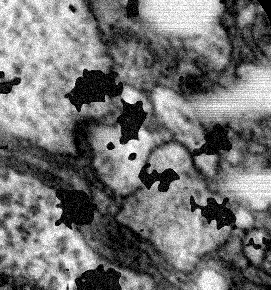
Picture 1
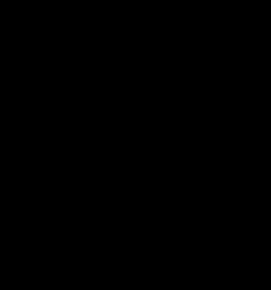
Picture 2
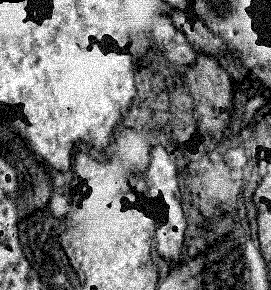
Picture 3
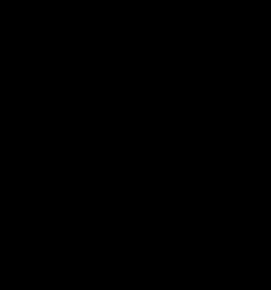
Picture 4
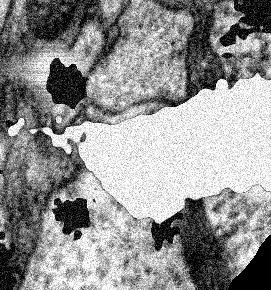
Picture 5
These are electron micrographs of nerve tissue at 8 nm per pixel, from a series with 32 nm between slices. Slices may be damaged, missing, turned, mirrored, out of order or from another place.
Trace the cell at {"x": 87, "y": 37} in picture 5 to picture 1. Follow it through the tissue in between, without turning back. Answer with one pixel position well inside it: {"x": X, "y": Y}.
{"x": 178, "y": 116}

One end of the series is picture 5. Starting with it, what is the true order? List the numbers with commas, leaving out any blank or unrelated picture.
5, 3, 1

